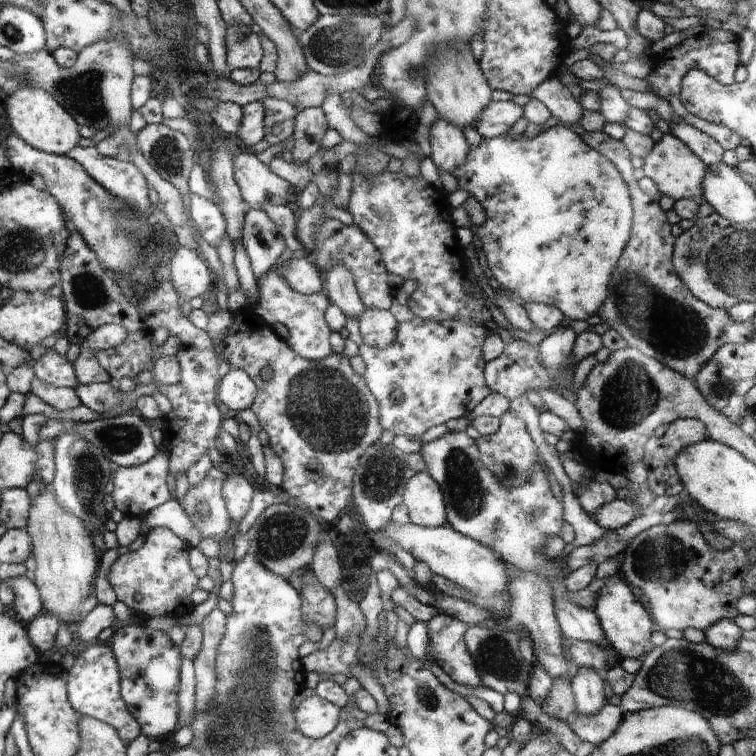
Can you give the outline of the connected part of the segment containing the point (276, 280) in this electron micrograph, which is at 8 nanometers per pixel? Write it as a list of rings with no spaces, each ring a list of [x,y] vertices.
[[[283,255],[264,276],[257,279],[260,300],[253,310],[265,321],[278,321],[284,324],[288,328],[287,344],[292,348],[292,352],[296,352],[298,356],[306,360],[312,360],[313,363],[316,360],[328,358],[333,353],[330,341],[328,341],[332,331],[326,324],[325,318],[325,312],[331,305],[327,296],[322,292],[300,294],[288,286],[288,282],[278,272],[278,268],[286,262],[286,257],[287,255]]]

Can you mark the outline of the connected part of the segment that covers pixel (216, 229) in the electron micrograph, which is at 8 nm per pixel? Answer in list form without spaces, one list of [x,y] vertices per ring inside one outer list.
[[[195,194],[189,197],[188,209],[202,240],[210,246],[218,246],[227,228],[221,210],[212,201]]]

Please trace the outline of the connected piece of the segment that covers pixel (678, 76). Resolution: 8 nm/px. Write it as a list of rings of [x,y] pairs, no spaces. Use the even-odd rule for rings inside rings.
[[[719,25],[714,26],[707,34],[684,39],[679,45],[666,49],[660,56],[654,59],[652,72],[645,78],[646,82],[648,82],[648,91],[650,93],[668,100],[672,110],[676,112],[676,116],[680,120],[684,120],[686,124],[690,124],[690,126],[705,132],[710,138],[714,138],[724,150],[734,150],[740,145],[742,138],[739,136],[739,133],[732,132],[727,126],[705,121],[689,113],[682,102],[682,82],[683,76],[690,71],[690,68],[698,66],[698,68],[702,68],[710,76],[720,79],[724,85],[731,85],[734,82],[734,72],[738,68],[738,44],[734,40],[736,38],[734,38],[734,34],[730,34],[730,30],[724,30]],[[722,40],[730,40],[730,42],[722,42]]]

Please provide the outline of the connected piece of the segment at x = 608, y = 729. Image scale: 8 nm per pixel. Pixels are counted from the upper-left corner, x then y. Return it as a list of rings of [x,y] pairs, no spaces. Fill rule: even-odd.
[[[607,702],[594,716],[580,716],[575,711],[572,714],[573,717],[567,722],[570,730],[580,740],[596,745],[615,732],[622,721],[624,712],[619,706]]]

